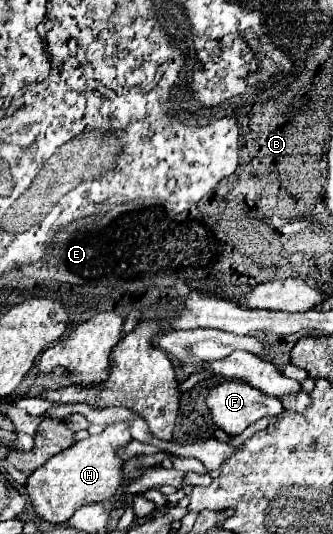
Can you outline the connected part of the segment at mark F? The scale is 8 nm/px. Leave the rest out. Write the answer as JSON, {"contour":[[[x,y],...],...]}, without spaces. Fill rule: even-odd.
{"contour":[[[223,382],[207,396],[209,412],[219,428],[227,434],[241,434],[251,422],[265,416],[281,416],[279,400],[259,392],[247,382]]]}

